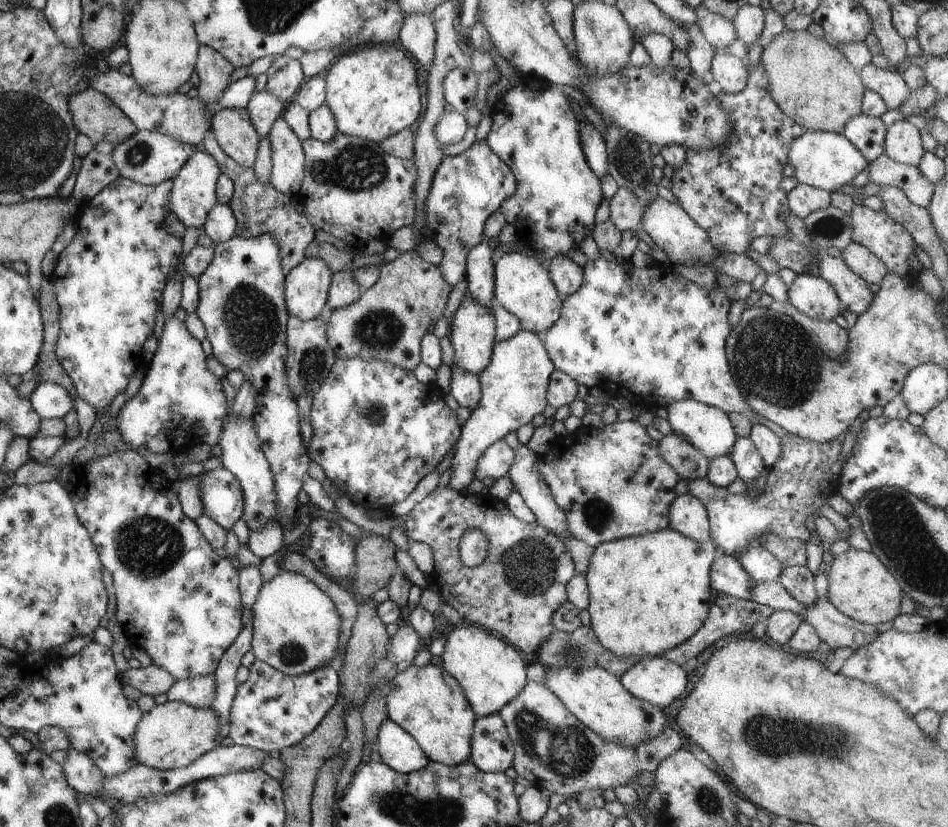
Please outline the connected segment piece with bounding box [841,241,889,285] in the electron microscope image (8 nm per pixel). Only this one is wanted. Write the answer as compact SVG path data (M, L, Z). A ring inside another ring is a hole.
M854 241L841 251L841 259L852 272L860 275L869 285L880 284L889 273L882 260L869 248Z

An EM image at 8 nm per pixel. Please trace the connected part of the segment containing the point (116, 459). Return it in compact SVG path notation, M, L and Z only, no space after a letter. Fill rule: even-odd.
M116 450L105 457L96 456L87 462L72 462L70 465L77 472L78 479L76 484L66 484L66 490L70 493L70 498L75 504L75 513L78 514L79 521L88 531L98 551L100 562L112 574L112 586L114 586L114 598L116 598L116 620L123 628L130 644L142 648L150 656L152 665L160 665L165 668L166 672L173 673L178 681L214 673L218 668L220 658L232 646L242 630L243 606L240 602L240 590L238 590L239 570L230 564L228 558L220 558L212 550L211 544L206 542L206 536L201 532L200 526L196 526L190 516L182 514L180 497L172 490L170 479L164 478L164 474L160 474L160 470L156 470L156 467L152 468L135 450Z

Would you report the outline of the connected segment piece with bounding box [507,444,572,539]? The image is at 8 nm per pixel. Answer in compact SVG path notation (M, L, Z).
M520 444L517 448L515 462L507 474L513 482L514 491L522 495L528 508L534 512L536 523L560 538L572 537L567 527L566 513L555 503L548 485L535 467L537 458L526 445Z

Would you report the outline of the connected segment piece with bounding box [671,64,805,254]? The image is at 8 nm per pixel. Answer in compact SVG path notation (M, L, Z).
M762 64L749 67L747 85L739 93L721 93L718 100L730 118L732 130L729 141L721 147L711 149L688 149L681 167L676 167L671 176L672 192L680 206L703 228L710 237L711 243L726 253L745 253L750 243L758 237L780 237L789 232L788 215L791 214L787 192L781 189L782 171L789 163L790 145L804 134L805 128L786 116L772 100L768 88L768 77Z

